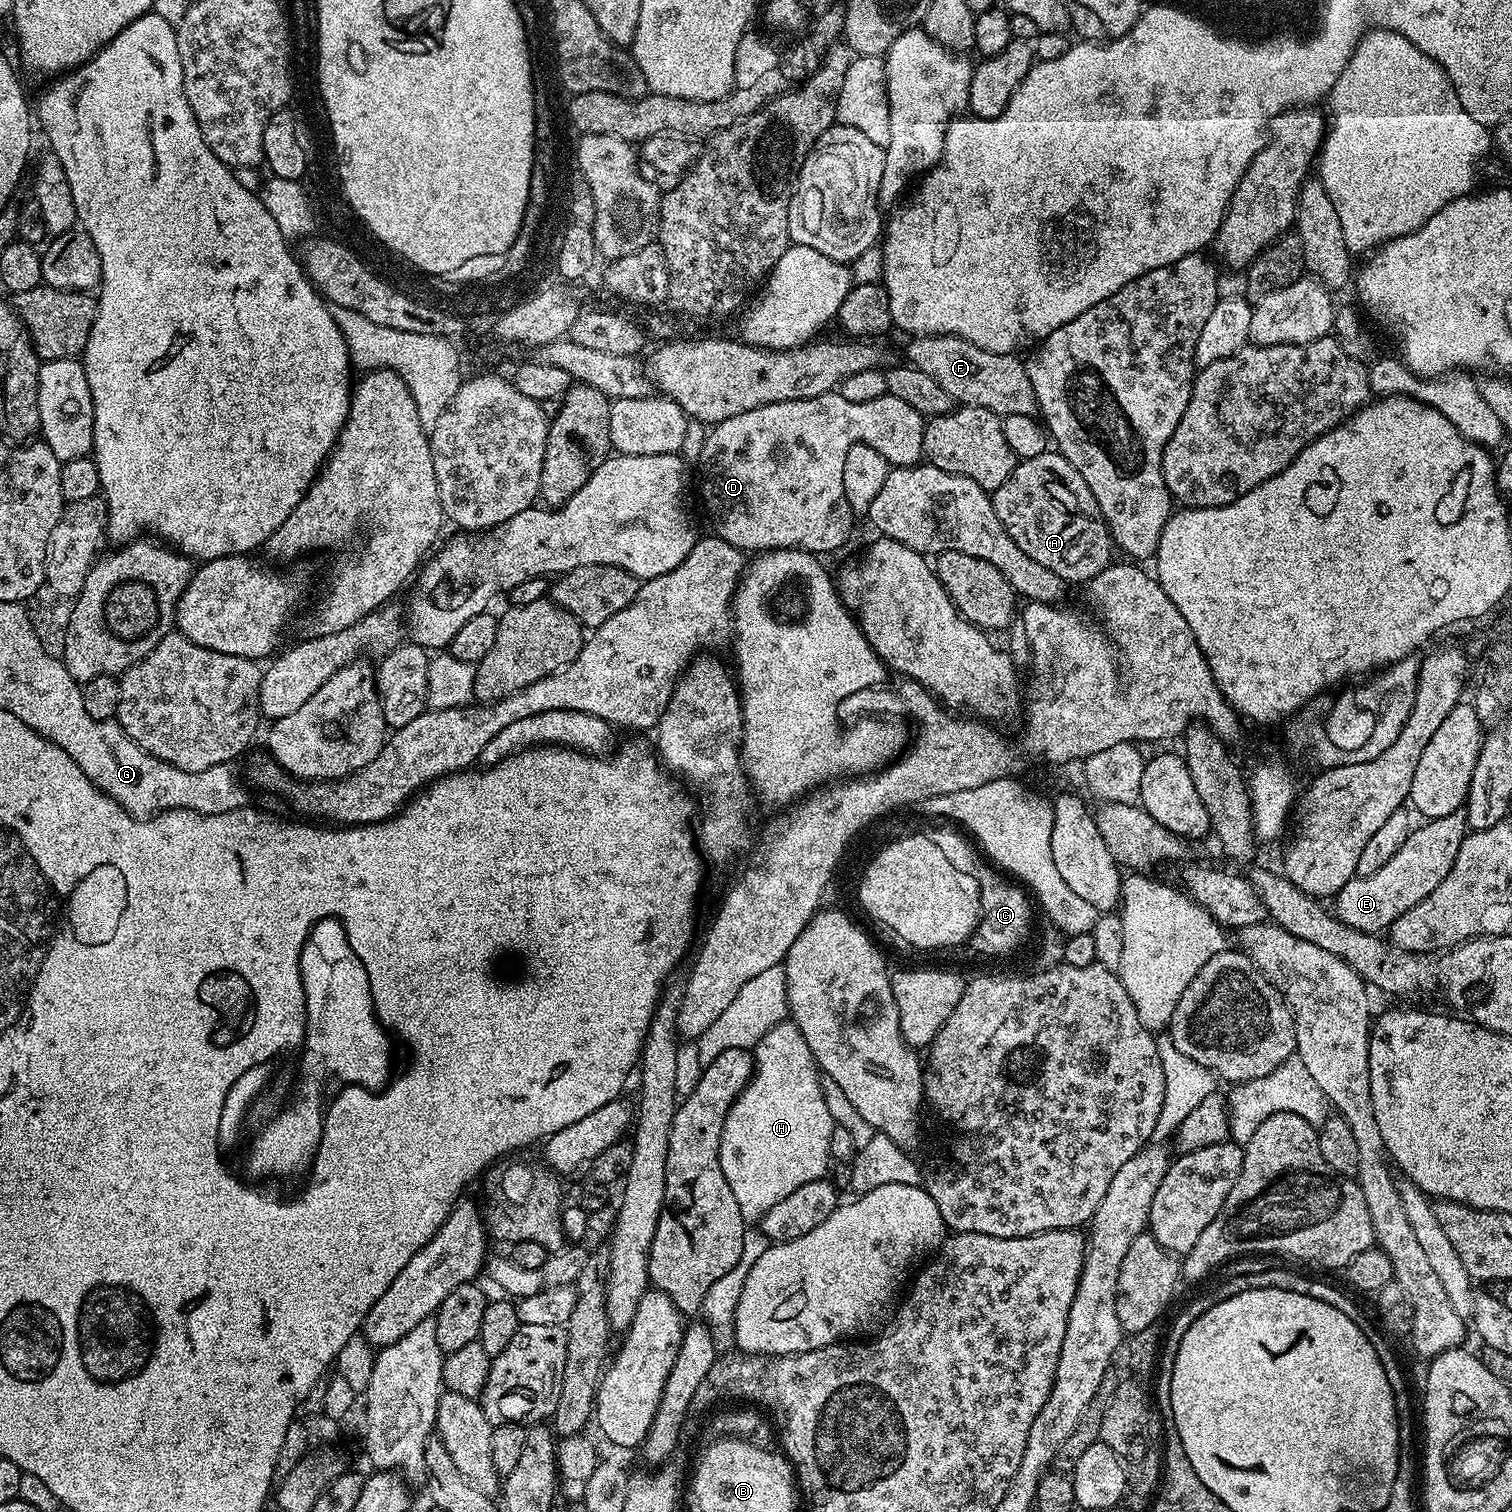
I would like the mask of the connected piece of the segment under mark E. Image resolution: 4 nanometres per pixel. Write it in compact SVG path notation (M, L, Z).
M1459 811L1454 814L1446 814L1442 818L1425 819L1420 823L1424 824L1417 823L1413 827L1406 842L1402 842L1402 850L1398 850L1398 854L1394 854L1394 858L1390 858L1390 862L1386 862L1386 866L1382 866L1374 874L1346 882L1346 886L1342 886L1342 890L1336 893L1334 915L1341 924L1359 932L1383 933L1383 928L1384 931L1391 929L1392 923L1398 918L1402 918L1402 914L1406 914L1406 910L1410 910L1410 906L1418 906L1418 902L1422 902L1422 898L1429 896L1438 886L1438 882L1442 882L1442 878L1446 878L1446 874L1450 872L1458 858L1458 850L1469 831L1467 815L1463 811Z

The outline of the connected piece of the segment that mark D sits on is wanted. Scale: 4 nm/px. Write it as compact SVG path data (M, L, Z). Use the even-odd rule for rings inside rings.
M836 390L819 394L814 398L775 401L772 404L758 406L756 409L736 414L732 418L726 418L725 421L718 421L717 424L713 424L707 429L705 446L702 448L702 454L698 461L700 496L704 499L704 508L708 511L709 518L712 519L711 531L748 554L759 554L765 550L777 548L799 548L802 552L813 554L838 551L848 540L848 519L850 519L848 503L842 490L842 466L846 462L846 450L850 450L852 444L874 446L874 450L878 450L878 454L882 454L882 458L886 458L889 465L897 468L910 468L913 464L921 463L924 455L922 438L924 437L925 423L925 417L921 416L918 410L914 410L914 406L893 396L874 398L874 402L850 402L846 398L842 398L839 391Z

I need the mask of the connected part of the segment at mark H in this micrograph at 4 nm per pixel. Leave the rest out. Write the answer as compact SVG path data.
M791 1022L774 1026L774 1030L767 1032L755 1046L752 1081L734 1102L720 1143L722 1174L726 1174L730 1190L734 1190L738 1210L742 1210L745 1221L759 1221L766 1210L774 1206L774 1202L782 1202L782 1198L786 1198L786 1194L794 1194L798 1186L806 1186L806 1182L814 1182L827 1173L824 1171L830 1165L830 1134L833 1127L824 1097L822 1076L813 1061L810 1046L806 1046L802 1038L802 1030Z

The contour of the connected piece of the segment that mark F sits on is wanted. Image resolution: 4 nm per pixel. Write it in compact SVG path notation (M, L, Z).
M917 336L907 342L907 363L922 370L922 374L930 374L957 405L990 410L1001 418L1010 414L1037 415L1028 365L1021 357L1019 360L1019 355L982 350L961 336Z

